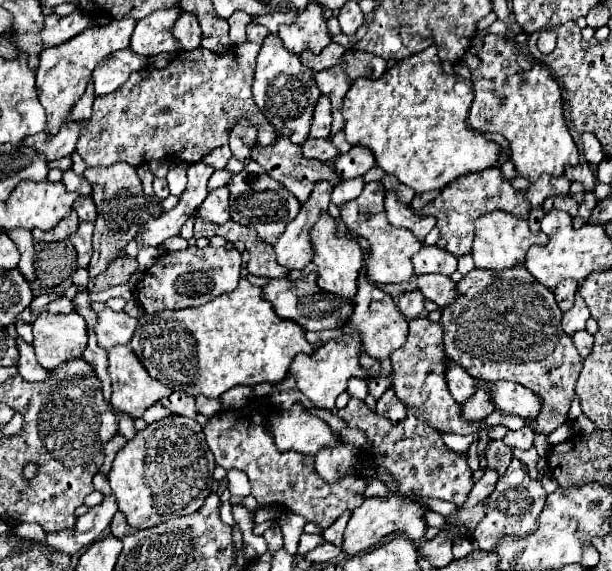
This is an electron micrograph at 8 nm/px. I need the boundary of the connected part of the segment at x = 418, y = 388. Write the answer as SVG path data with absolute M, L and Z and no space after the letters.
M413 318L413 320L409 320L409 334L407 334L405 344L403 344L399 350L395 350L395 352L391 354L391 364L393 364L393 372L395 372L395 374L393 374L393 388L395 388L397 396L407 404L409 410L411 410L411 408L421 410L421 412L427 416L427 420L431 422L431 426L433 426L435 430L451 432L451 434L473 434L473 432L477 432L477 428L481 428L481 426L494 427L495 424L503 424L503 426L507 426L507 428L511 428L511 430L517 430L517 428L525 426L525 420L523 420L523 418L516 415L501 414L501 411L494 411L489 415L489 418L487 418L485 422L481 422L479 426L469 424L469 422L463 422L463 420L459 418L459 404L451 398L451 394L449 394L449 390L447 390L447 382L443 382L443 358L447 358L447 356L443 354L443 332L441 332L441 328L439 328L439 322L431 322L431 320L427 320L427 318Z

